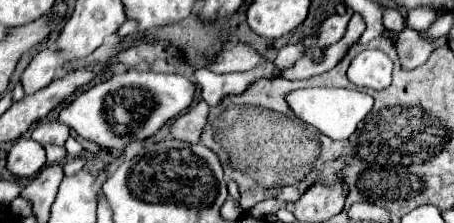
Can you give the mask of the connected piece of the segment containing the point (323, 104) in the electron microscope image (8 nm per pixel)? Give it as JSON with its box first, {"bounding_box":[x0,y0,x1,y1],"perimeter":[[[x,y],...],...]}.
{"bounding_box":[287,89,373,139],"perimeter":[[[301,89],[287,95],[287,101],[305,123],[317,127],[331,139],[347,139],[373,107],[373,97],[359,89]]]}

